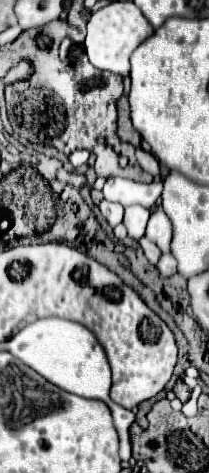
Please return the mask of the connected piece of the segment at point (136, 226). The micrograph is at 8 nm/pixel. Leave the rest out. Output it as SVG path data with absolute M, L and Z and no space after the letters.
M129 205L129 207L125 207L125 219L123 221L129 221L129 223L125 223L125 227L127 227L131 239L139 241L145 235L145 227L147 227L149 215L151 215L149 209L145 209L141 205Z

